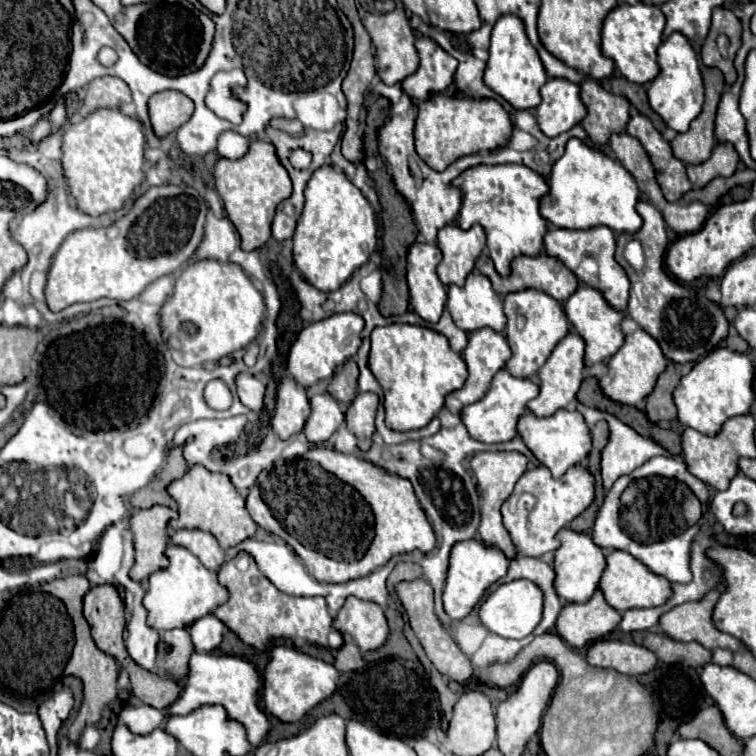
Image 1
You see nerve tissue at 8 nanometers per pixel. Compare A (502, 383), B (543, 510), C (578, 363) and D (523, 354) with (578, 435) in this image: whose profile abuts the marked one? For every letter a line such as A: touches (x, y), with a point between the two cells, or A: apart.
A: touches (518, 422)
B: touches (564, 472)
C: touches (549, 415)
D: apart

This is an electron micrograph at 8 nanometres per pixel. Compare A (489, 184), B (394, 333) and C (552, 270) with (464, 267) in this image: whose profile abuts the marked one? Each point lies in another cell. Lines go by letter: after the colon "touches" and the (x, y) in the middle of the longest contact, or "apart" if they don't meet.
A: touches (471, 227)
B: apart
C: touches (476, 260)

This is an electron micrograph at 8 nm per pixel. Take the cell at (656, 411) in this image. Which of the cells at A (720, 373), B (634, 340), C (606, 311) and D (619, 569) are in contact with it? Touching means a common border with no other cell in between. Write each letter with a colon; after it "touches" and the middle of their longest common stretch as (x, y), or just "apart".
A: touches (674, 390)
B: touches (655, 383)
C: apart
D: apart

